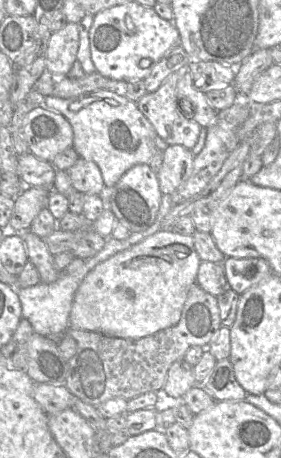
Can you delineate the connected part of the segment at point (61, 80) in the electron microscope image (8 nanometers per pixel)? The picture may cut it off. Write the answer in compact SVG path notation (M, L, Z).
M45 69L32 89L44 97L63 99L76 98L98 90L108 90L125 96L127 83L107 78L99 72L85 75L83 78L69 78L66 75L52 74Z

